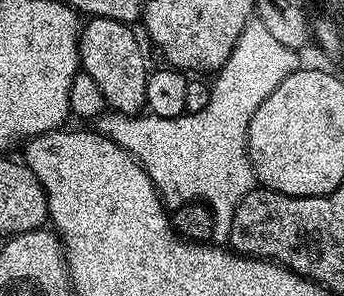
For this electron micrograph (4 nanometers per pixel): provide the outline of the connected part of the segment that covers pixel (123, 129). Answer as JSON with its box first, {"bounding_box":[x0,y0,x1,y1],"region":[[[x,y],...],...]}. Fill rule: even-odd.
{"bounding_box":[94,18,298,244],"region":[[[252,18],[241,37],[237,37],[233,53],[229,53],[225,65],[214,76],[209,105],[201,113],[157,117],[150,113],[122,115],[108,109],[94,120],[94,130],[121,145],[141,164],[145,173],[149,173],[149,181],[159,190],[164,207],[174,209],[186,203],[206,203],[215,222],[211,239],[216,244],[226,244],[231,238],[237,205],[257,186],[255,170],[247,155],[249,121],[261,109],[261,101],[297,70],[298,57],[297,51],[281,45],[261,20]]]}

